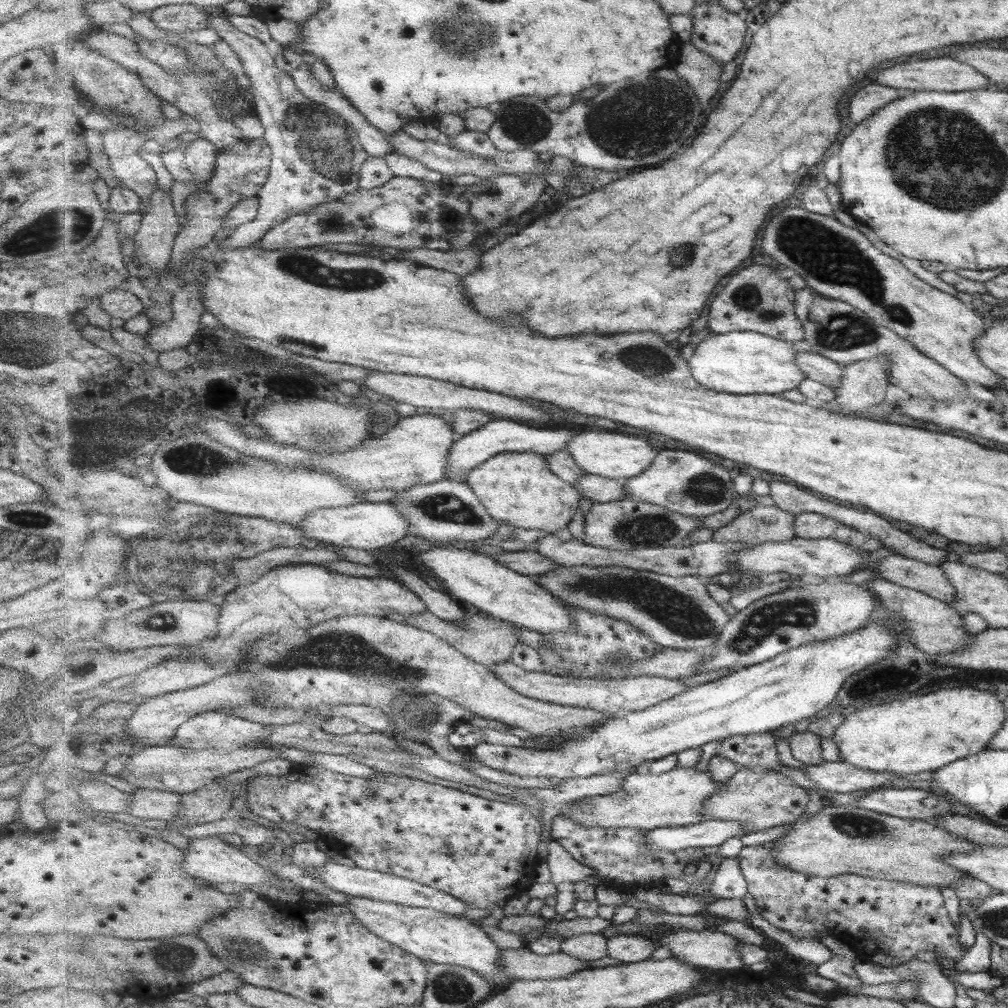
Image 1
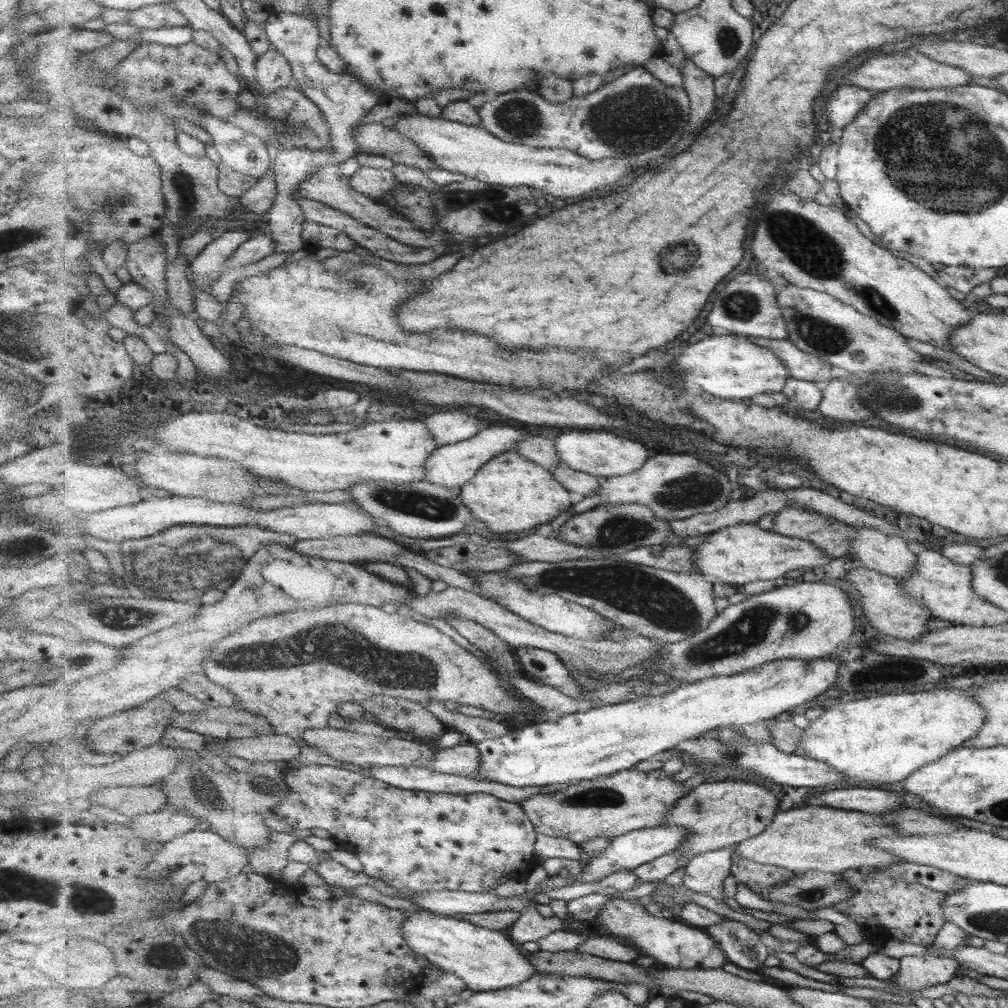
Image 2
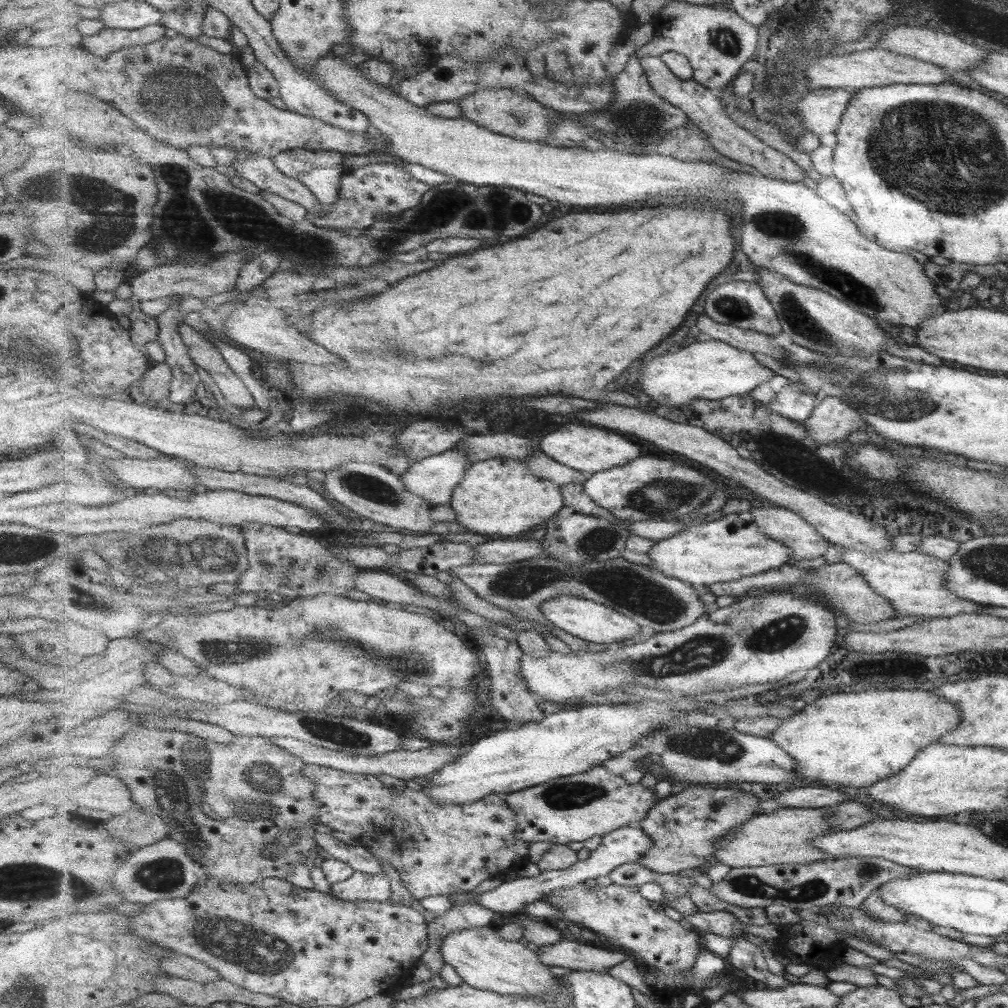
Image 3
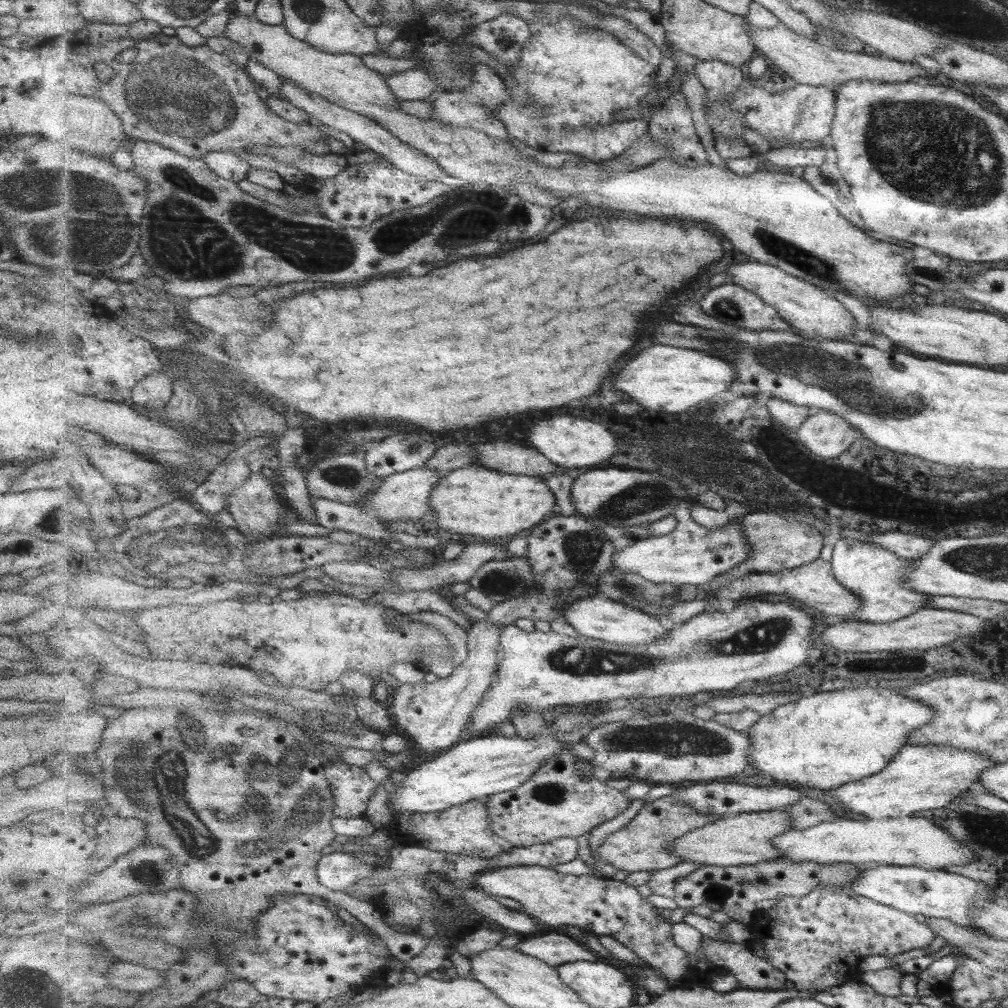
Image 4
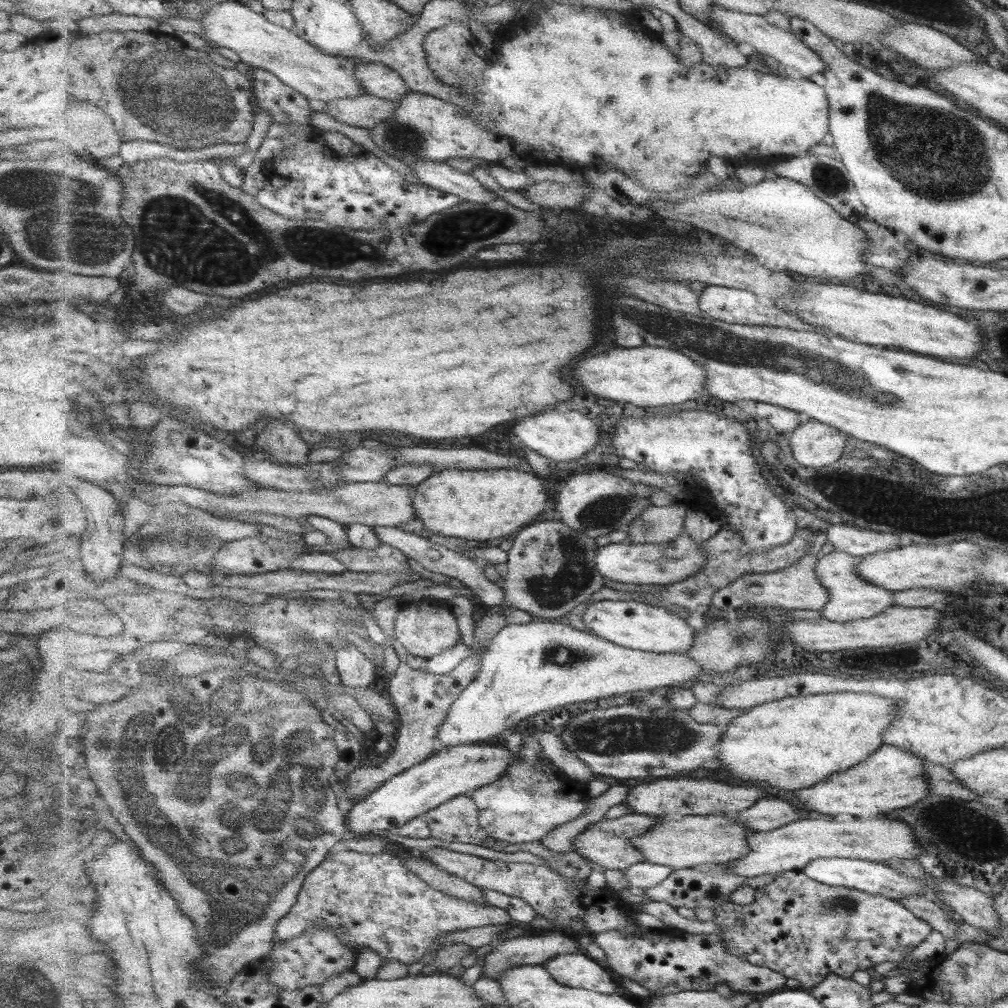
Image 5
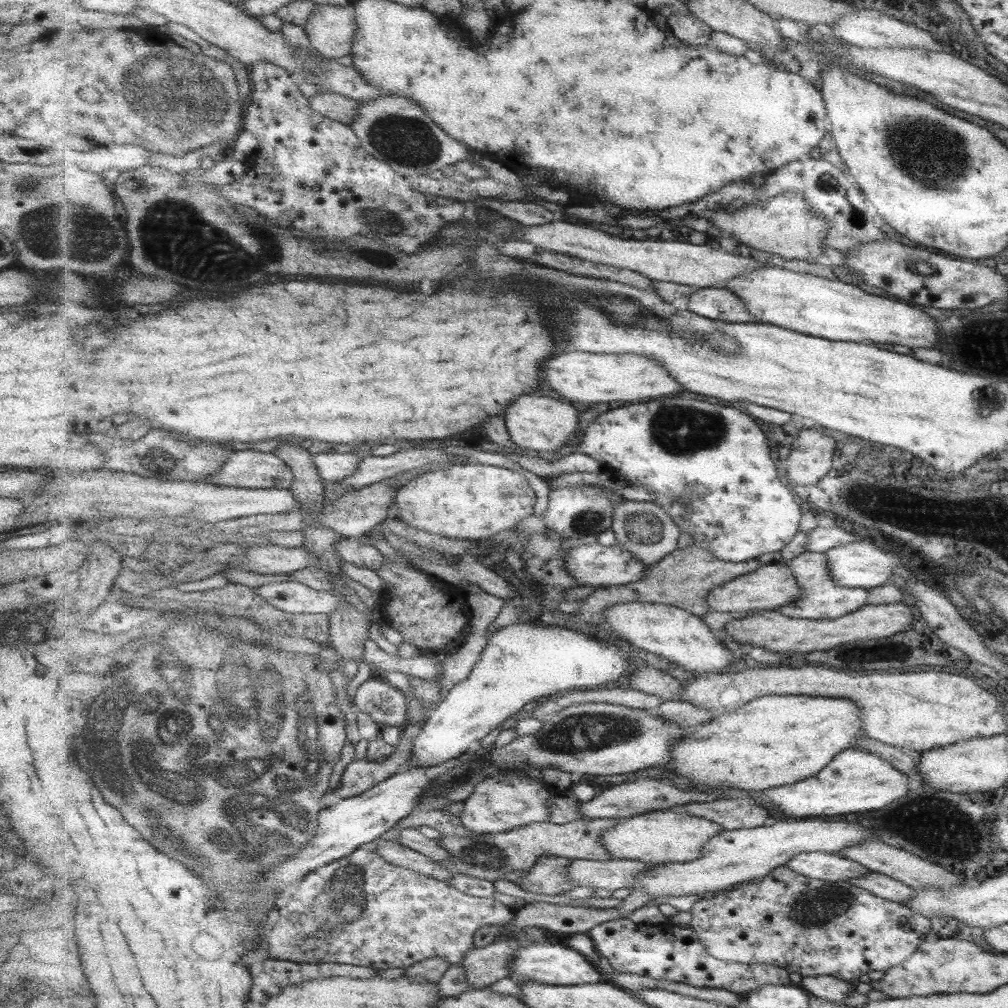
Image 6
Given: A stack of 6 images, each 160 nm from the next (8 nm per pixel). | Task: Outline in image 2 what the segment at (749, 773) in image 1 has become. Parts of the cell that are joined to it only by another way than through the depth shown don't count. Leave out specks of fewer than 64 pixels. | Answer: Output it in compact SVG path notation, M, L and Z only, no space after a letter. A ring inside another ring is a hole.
M712 779L691 789L689 795L681 798L675 809L671 809L663 820L665 827L677 825L688 830L688 838L675 851L691 860L698 854L735 846L759 836L767 827L771 827L775 815L779 812L779 798L765 786L757 786L751 782Z

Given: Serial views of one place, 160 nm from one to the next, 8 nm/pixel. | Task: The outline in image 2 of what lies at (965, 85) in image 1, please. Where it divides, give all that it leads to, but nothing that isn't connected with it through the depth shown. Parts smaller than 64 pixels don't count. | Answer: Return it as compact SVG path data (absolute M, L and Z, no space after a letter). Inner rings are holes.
M907 48L907 52L895 52L889 56L873 56L867 58L859 68L855 68L849 74L849 82L853 86L863 86L865 90L889 90L897 86L905 88L951 88L951 86L963 86L969 82L969 76L963 70L949 66L949 64L939 64L935 60L929 60L927 56Z

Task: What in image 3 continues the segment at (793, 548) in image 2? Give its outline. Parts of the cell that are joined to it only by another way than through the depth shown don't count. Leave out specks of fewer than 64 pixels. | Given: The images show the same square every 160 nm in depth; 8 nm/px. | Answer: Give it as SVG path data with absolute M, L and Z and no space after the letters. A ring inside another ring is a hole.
M752 510L729 513L713 522L701 524L700 521L696 521L689 523L688 529L682 530L675 537L656 542L648 552L651 561L648 565L652 569L660 570L667 576L683 579L683 582L706 590L710 585L741 580L742 578L763 574L791 563L791 548L783 546L783 542L777 542L769 537L763 534L760 526L755 522Z

